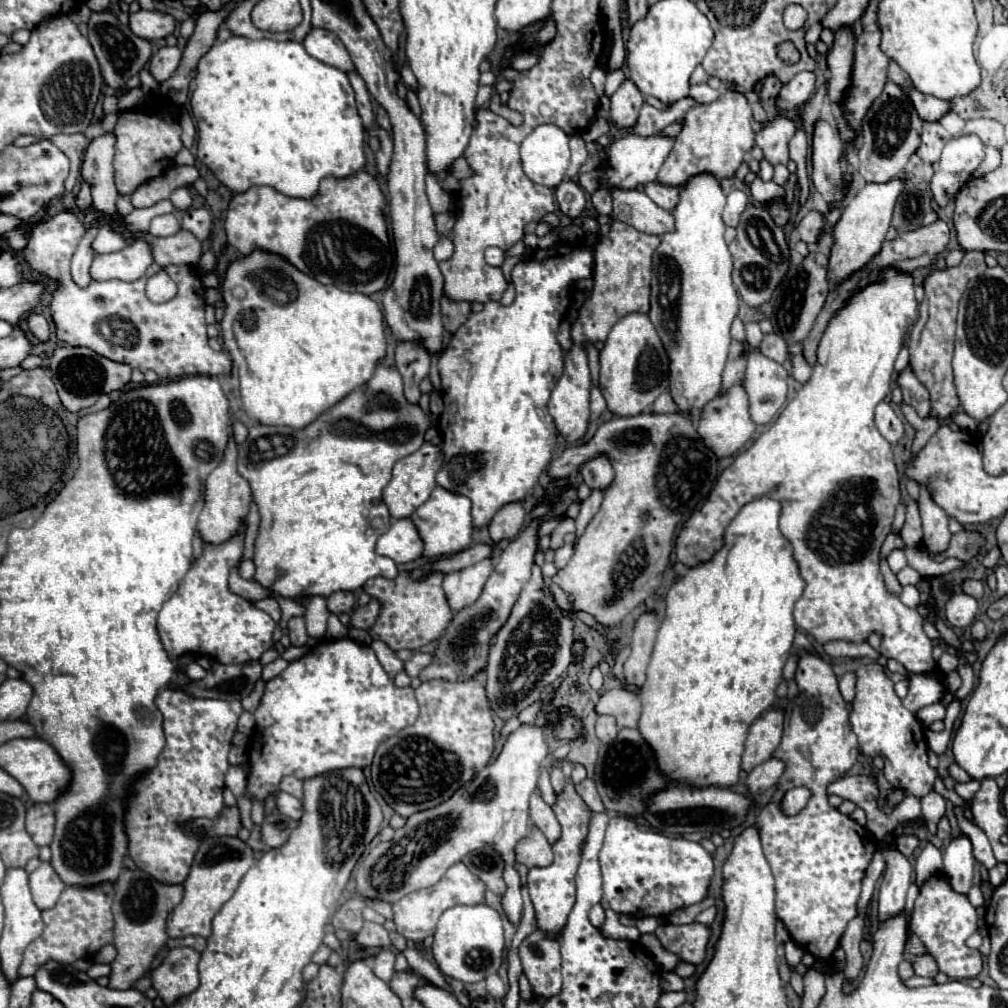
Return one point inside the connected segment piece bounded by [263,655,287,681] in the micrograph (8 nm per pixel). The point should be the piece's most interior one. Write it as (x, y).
(273, 669)

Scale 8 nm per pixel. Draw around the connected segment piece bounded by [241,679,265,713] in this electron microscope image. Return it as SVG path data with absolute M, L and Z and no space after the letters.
M259 679L259 683L255 683L255 689L251 691L251 695L247 695L247 697L241 701L245 711L253 713L253 711L257 709L257 705L259 705L259 701L261 701L261 695L263 695L263 687L265 687L265 683Z

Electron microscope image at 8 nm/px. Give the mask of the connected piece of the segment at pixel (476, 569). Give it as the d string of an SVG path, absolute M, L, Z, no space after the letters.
M483 559L477 565L465 567L463 571L445 575L443 591L445 591L447 603L453 613L461 611L463 607L467 607L467 605L475 603L475 599L479 599L491 571L493 571L493 561Z

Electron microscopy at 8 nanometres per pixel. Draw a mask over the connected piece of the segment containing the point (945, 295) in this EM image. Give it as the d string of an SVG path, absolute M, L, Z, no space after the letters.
M969 251L965 253L963 261L957 267L933 269L925 281L925 299L919 305L919 317L909 335L909 365L917 379L929 389L931 393L931 415L933 417L951 417L953 411L959 407L959 397L955 395L953 383L953 341L955 341L955 319L957 319L957 303L967 287L969 279L975 279L987 269L985 253Z

